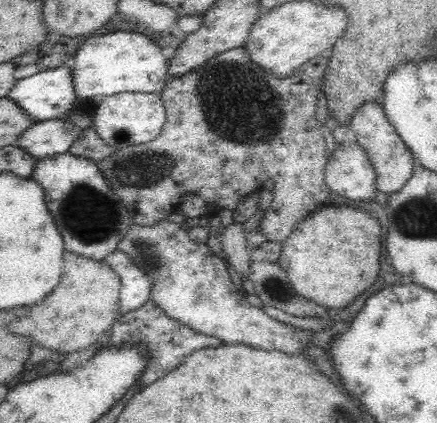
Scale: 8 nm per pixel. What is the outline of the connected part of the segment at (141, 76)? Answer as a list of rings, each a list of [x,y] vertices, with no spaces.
[[[117,31],[101,37],[89,37],[75,53],[72,67],[74,92],[81,101],[98,101],[101,97],[118,93],[159,94],[165,84],[173,79],[168,71],[169,60],[151,38],[141,33]]]

